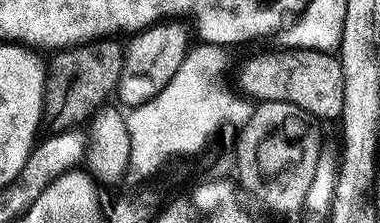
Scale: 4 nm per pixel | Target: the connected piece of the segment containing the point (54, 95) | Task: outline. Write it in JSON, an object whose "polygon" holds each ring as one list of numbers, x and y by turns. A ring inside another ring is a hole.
{"polygon":[[96,40,80,42,78,46,69,46,50,55,46,63,47,79,43,93,43,122,51,122,51,130,62,132,82,127,91,115,108,101,107,93,114,91,119,84,119,77,123,71,124,47,118,46,115,40]]}

